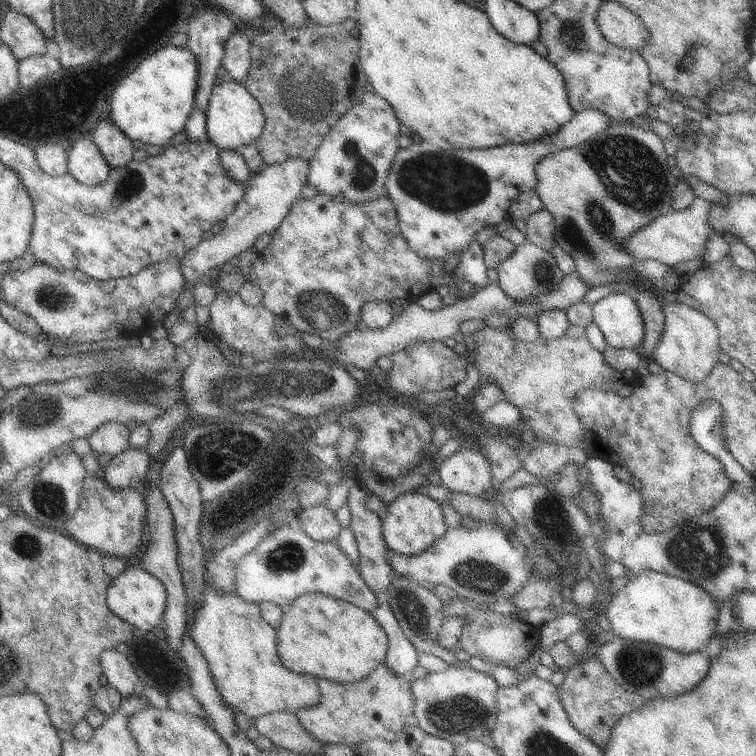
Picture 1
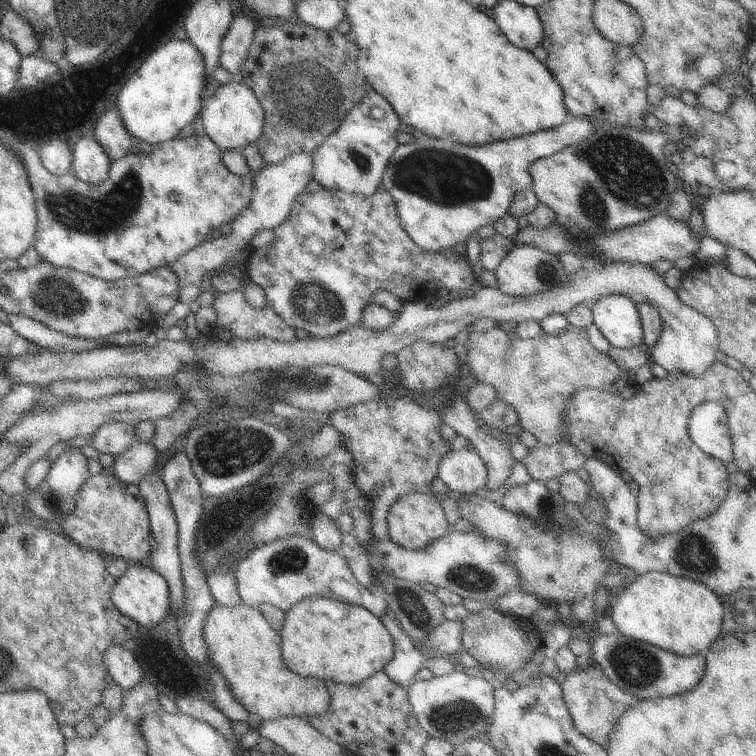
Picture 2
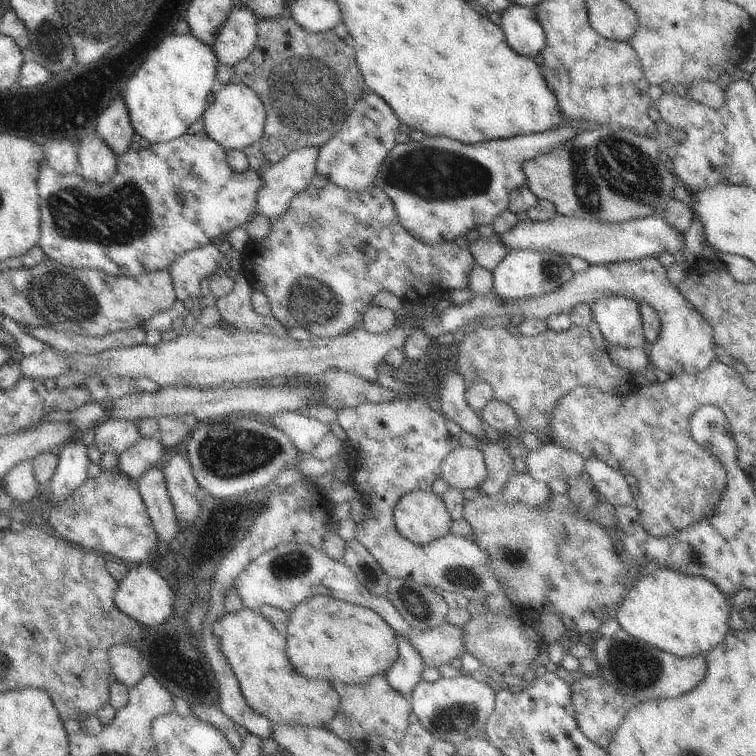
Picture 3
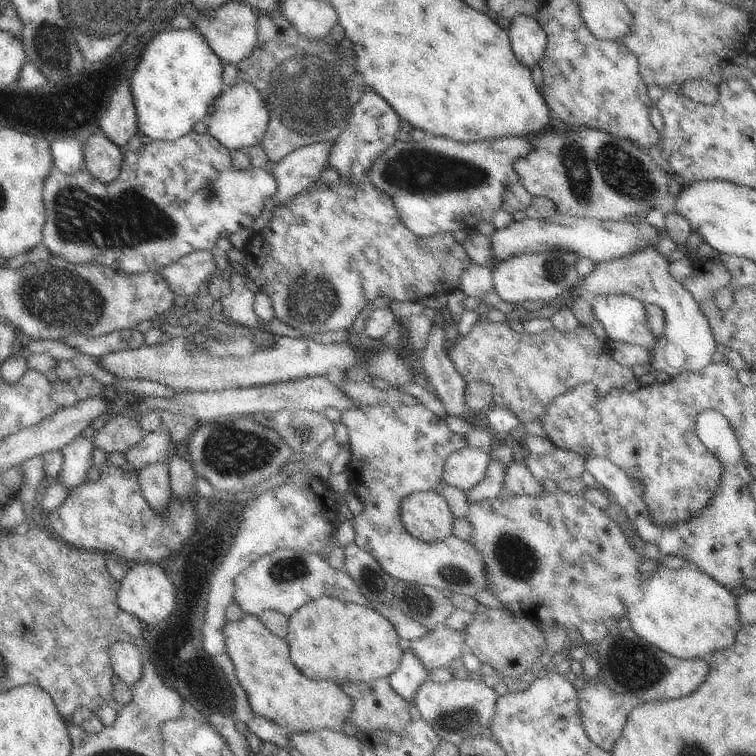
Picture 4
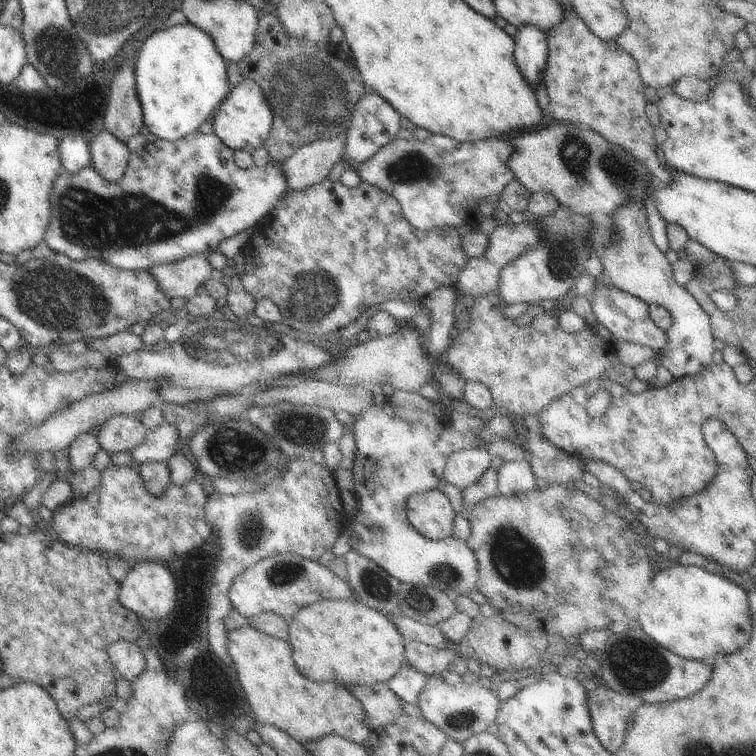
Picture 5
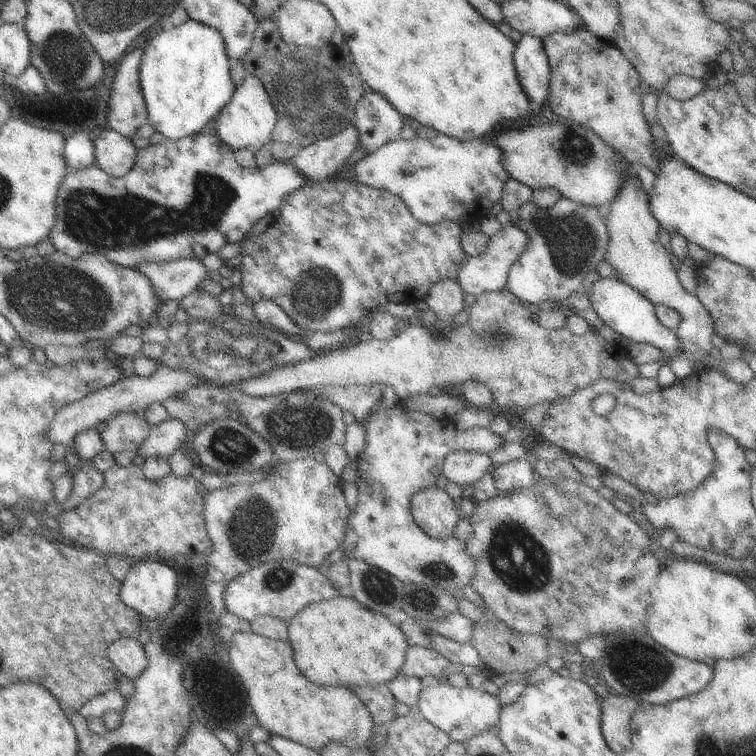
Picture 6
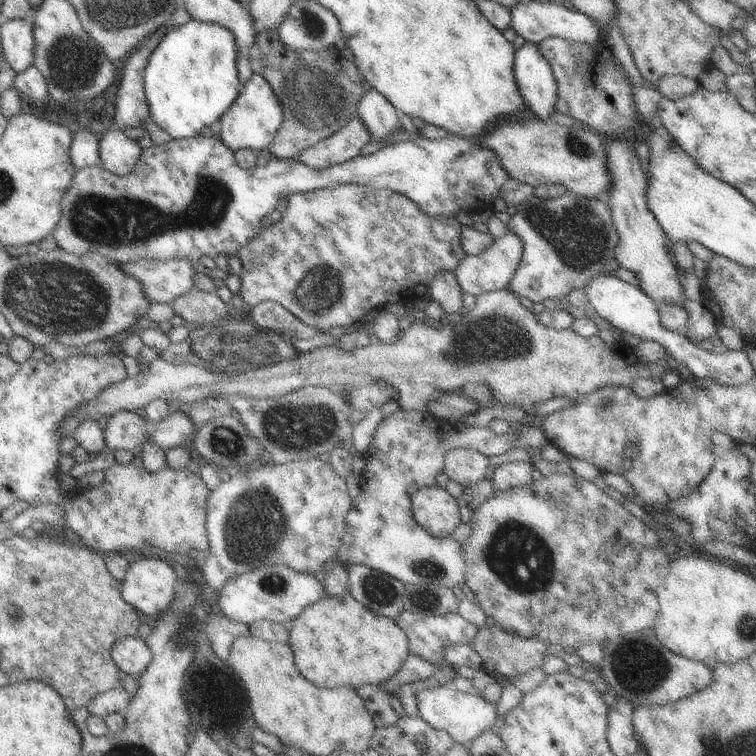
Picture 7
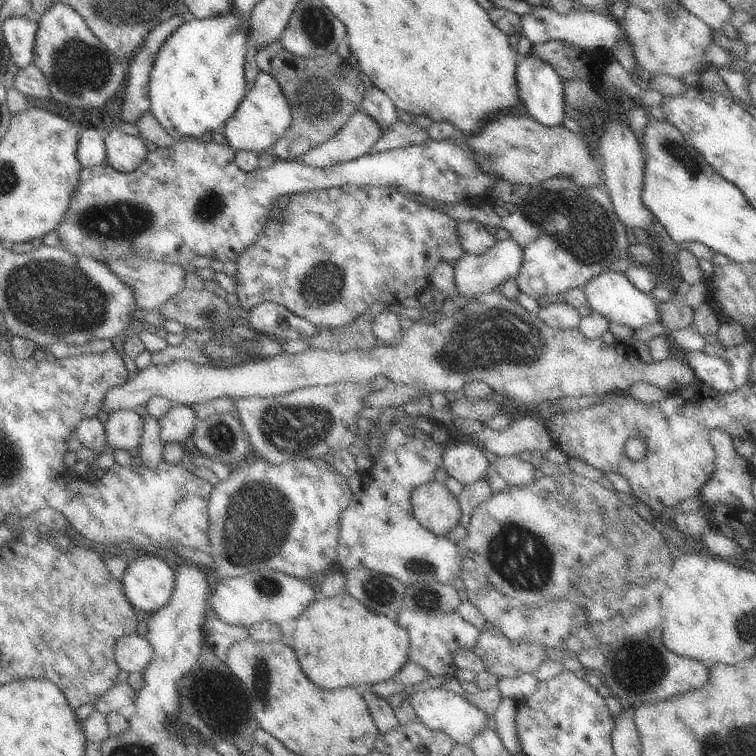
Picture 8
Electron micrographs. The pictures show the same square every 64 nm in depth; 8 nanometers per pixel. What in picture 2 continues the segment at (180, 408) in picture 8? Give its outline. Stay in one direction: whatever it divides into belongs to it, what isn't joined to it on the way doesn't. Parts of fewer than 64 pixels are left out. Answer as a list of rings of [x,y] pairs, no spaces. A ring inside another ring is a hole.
[[[152,441],[135,442],[114,459],[110,472],[126,484],[137,485],[156,466],[159,450]]]

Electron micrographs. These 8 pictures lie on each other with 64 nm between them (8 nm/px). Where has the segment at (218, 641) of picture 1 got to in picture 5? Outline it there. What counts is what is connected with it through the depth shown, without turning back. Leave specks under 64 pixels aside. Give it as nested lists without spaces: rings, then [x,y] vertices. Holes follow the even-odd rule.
[[[248,624],[227,634],[227,647],[238,680],[258,723],[272,725],[303,745],[335,734],[350,742],[367,746],[371,728],[365,721],[361,702],[346,688],[334,683],[317,683],[296,668],[293,648],[288,641],[276,638]]]

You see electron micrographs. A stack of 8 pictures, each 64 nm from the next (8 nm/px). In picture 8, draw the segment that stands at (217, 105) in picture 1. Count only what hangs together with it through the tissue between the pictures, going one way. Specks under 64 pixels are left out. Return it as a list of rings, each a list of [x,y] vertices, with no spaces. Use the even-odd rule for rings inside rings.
[[[260,71],[254,86],[247,90],[242,104],[224,124],[222,132],[232,152],[246,150],[260,154],[271,150],[292,124],[292,105],[291,98],[282,92],[282,87],[276,82],[276,78],[270,76],[268,72]]]

